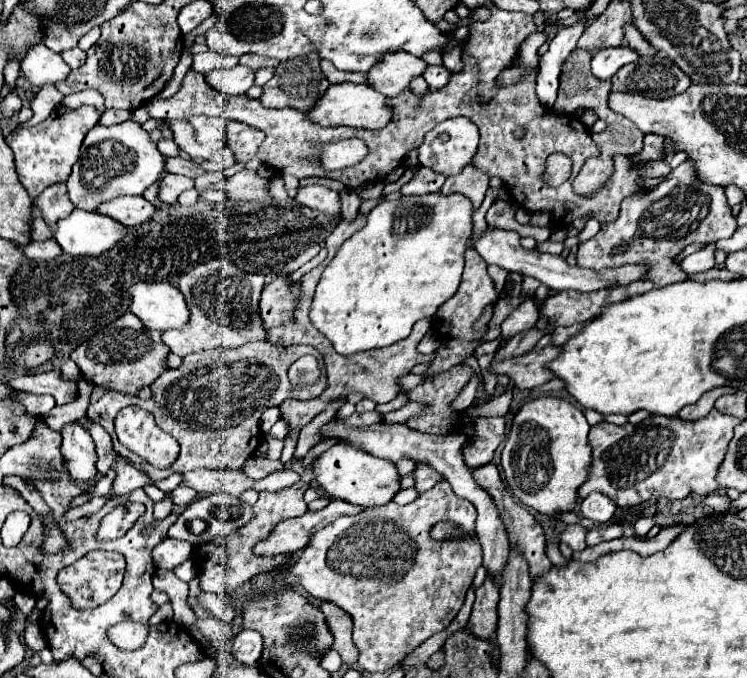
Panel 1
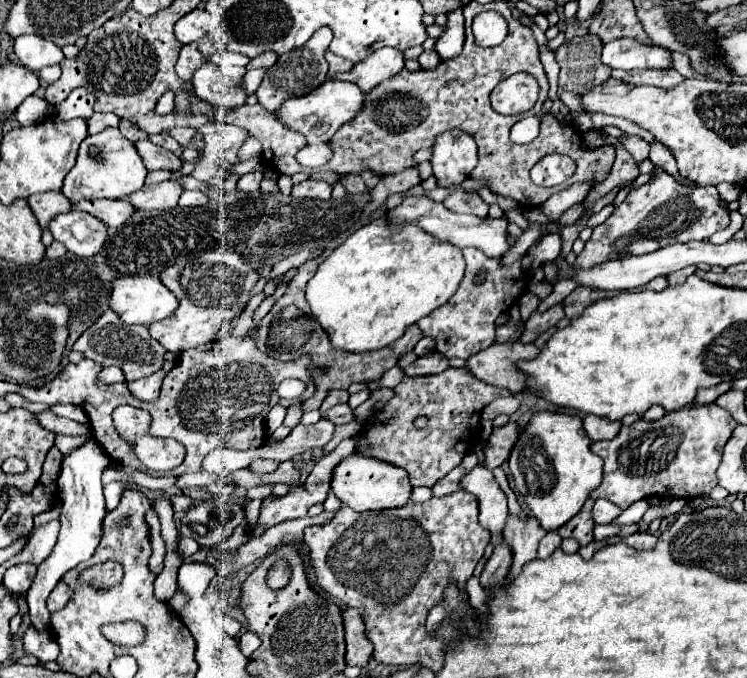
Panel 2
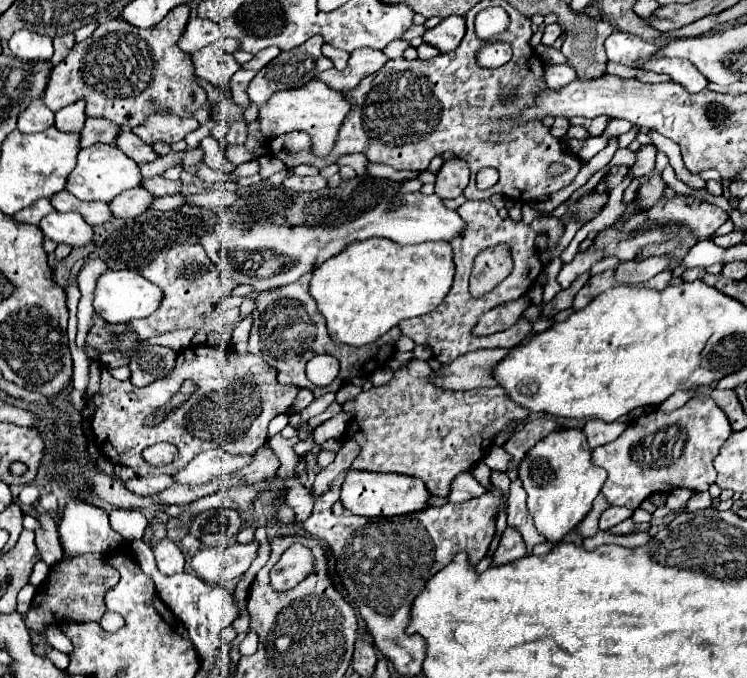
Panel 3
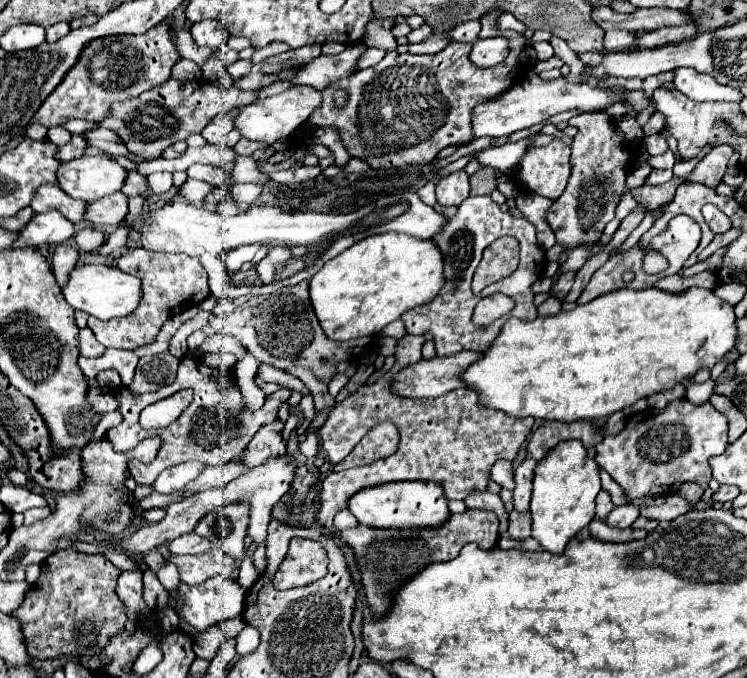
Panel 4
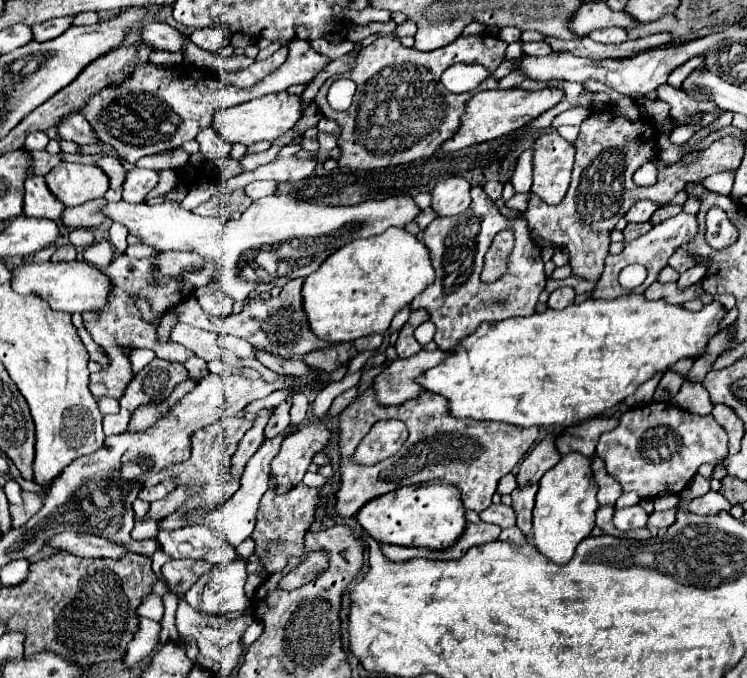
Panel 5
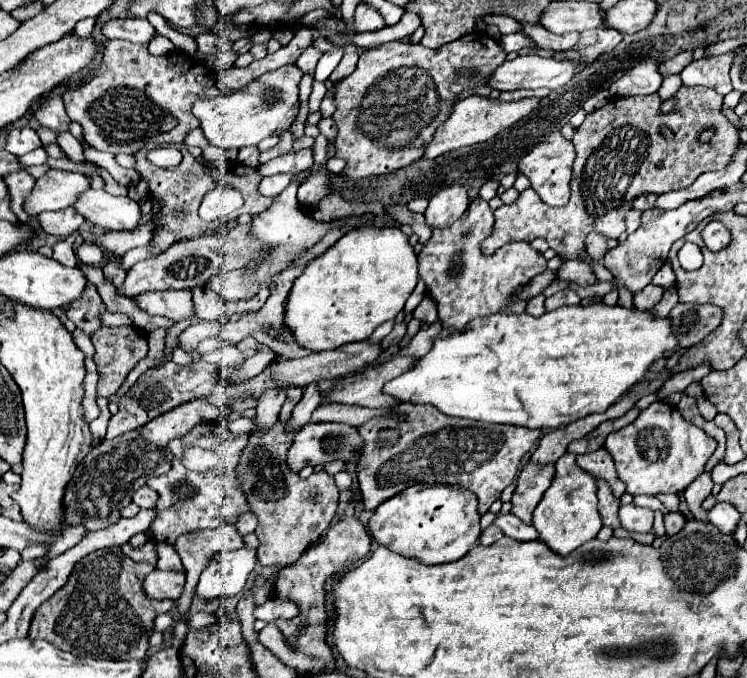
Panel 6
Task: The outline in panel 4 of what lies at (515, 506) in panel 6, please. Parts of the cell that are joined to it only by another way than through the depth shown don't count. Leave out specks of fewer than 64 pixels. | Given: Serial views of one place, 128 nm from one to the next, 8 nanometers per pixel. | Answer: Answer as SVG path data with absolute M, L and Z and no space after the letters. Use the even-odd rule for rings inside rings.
M514 510L508 518L508 534L512 540L530 538L530 514L520 514Z

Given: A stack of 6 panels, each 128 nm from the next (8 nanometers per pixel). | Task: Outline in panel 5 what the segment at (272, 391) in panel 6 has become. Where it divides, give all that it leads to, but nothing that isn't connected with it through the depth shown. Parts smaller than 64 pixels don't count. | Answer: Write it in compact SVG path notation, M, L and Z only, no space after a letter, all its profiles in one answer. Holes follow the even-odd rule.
M260 410L258 412L258 418L254 422L254 426L246 432L246 436L240 440L238 444L238 450L236 454L232 456L232 478L240 478L242 472L244 472L244 466L246 462L254 456L254 452L260 448L260 444L264 442L264 426L270 418L270 410Z

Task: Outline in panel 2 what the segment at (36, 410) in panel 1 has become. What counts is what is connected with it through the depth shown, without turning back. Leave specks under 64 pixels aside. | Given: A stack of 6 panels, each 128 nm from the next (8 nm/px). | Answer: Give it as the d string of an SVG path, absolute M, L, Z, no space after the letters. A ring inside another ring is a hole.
M54 404L48 410L54 412L56 416L66 416L66 418L72 418L76 422L88 422L88 416L84 414L84 410L78 406L72 406L72 404Z

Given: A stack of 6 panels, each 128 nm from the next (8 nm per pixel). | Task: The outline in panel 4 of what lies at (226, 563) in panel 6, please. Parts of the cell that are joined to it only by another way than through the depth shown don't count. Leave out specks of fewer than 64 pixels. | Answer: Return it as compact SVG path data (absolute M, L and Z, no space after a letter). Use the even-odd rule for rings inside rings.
M216 576L210 582L196 584L196 586L180 584L176 594L168 596L168 606L174 608L184 618L184 622L192 626L200 636L212 626L216 626L218 622L224 622L228 618L238 618L244 612L244 596L246 596L246 590L236 582L236 579L230 576Z

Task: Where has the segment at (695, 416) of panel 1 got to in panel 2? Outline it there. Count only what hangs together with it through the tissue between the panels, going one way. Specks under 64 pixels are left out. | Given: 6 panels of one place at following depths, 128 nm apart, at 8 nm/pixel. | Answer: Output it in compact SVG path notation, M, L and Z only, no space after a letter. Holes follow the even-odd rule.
M724 382L724 384L716 384L712 388L704 388L698 392L696 400L694 400L694 406L702 406L702 404L712 404L720 394L726 392L726 386L730 386L730 382Z

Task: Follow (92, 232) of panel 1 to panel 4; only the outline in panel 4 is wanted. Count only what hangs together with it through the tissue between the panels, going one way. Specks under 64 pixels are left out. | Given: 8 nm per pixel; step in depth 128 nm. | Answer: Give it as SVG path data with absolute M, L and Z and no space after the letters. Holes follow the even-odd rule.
M44 212L36 214L32 218L32 224L20 230L20 240L16 246L32 244L36 248L42 248L44 244L60 244L70 240L76 234L74 224L62 216L60 212Z

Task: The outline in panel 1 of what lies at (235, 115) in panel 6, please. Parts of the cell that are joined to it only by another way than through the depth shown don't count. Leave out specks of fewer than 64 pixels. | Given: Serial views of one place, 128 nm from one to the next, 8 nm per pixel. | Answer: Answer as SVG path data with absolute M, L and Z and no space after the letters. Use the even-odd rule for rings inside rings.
M334 84L328 88L328 92L320 98L320 104L312 108L312 112L306 112L316 124L322 126L352 126L352 128L368 128L368 130L380 130L394 118L394 108L386 104L386 98L374 90L370 84Z

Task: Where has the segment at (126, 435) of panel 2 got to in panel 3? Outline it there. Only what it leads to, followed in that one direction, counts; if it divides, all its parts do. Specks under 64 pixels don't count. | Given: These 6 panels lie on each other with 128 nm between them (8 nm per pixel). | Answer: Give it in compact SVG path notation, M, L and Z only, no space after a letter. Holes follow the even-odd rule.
M158 442L156 446L150 446L148 450L144 450L144 460L154 466L154 468L160 468L160 466L166 466L170 464L174 458L178 456L178 448L174 444L168 444L168 442Z

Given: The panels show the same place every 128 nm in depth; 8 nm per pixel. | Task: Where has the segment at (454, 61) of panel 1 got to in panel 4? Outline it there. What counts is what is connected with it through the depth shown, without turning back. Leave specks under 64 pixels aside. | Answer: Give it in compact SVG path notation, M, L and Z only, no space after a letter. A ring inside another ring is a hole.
M460 22L456 24L452 30L446 32L446 36L450 38L450 42L474 42L478 38L480 32L480 22ZM426 24L426 26L420 26L420 28L412 30L412 34L408 34L408 42L424 42L424 40L428 40L432 34L434 34L434 30Z

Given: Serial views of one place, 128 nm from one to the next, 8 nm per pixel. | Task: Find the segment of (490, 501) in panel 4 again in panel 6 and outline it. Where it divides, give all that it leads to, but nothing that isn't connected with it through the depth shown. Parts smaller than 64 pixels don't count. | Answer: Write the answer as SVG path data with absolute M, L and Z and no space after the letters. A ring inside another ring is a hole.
M498 514L498 518L494 520L494 524L510 538L514 540L536 540L538 532L536 528L520 522L514 514Z

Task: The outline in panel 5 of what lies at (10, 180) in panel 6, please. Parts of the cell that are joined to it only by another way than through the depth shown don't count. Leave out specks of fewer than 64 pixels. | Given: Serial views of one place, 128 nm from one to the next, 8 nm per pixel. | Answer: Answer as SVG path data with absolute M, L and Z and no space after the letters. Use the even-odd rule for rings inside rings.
M34 176L24 184L24 214L34 218L60 220L66 206L50 192L44 182L44 176Z

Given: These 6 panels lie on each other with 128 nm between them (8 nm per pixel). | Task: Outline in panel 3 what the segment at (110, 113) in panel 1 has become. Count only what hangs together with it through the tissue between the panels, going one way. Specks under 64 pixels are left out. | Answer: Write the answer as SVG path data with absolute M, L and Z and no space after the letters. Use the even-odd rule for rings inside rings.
M86 118L86 124L80 132L80 146L92 146L96 142L114 144L120 134L120 126L110 122L108 118Z

